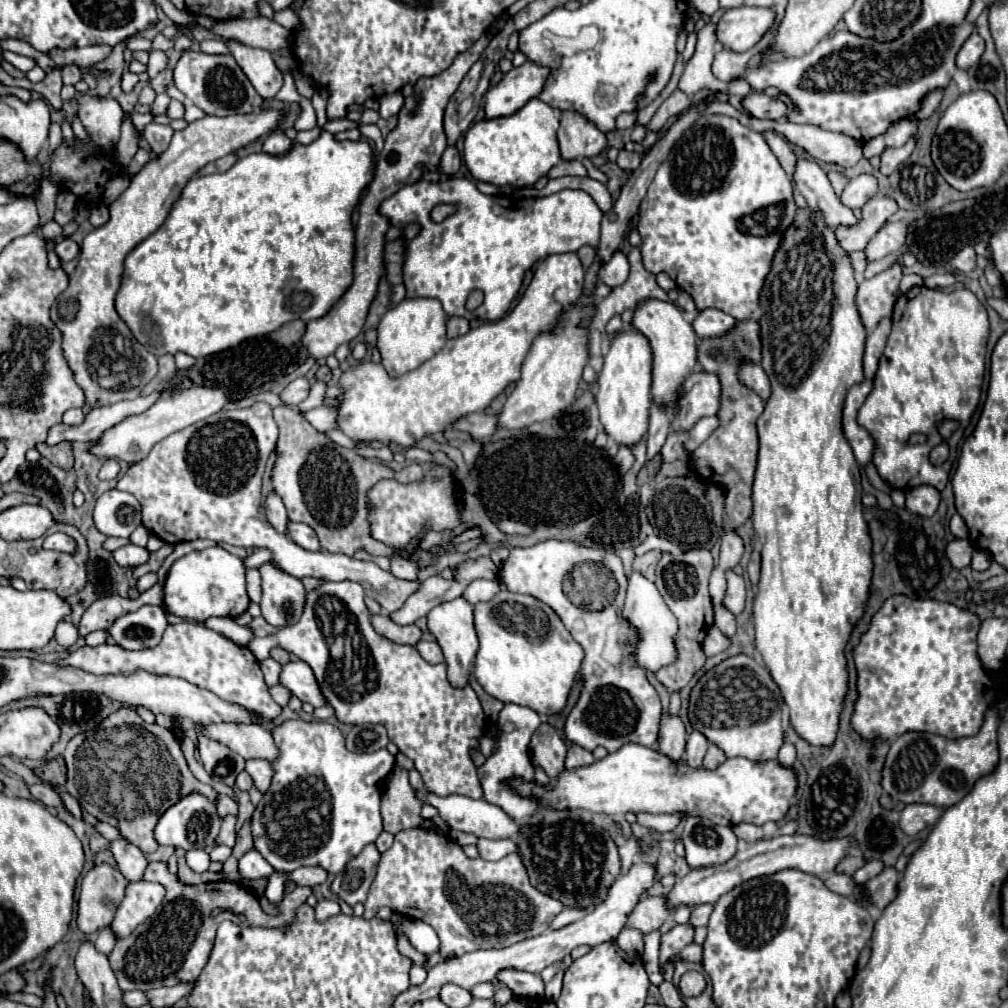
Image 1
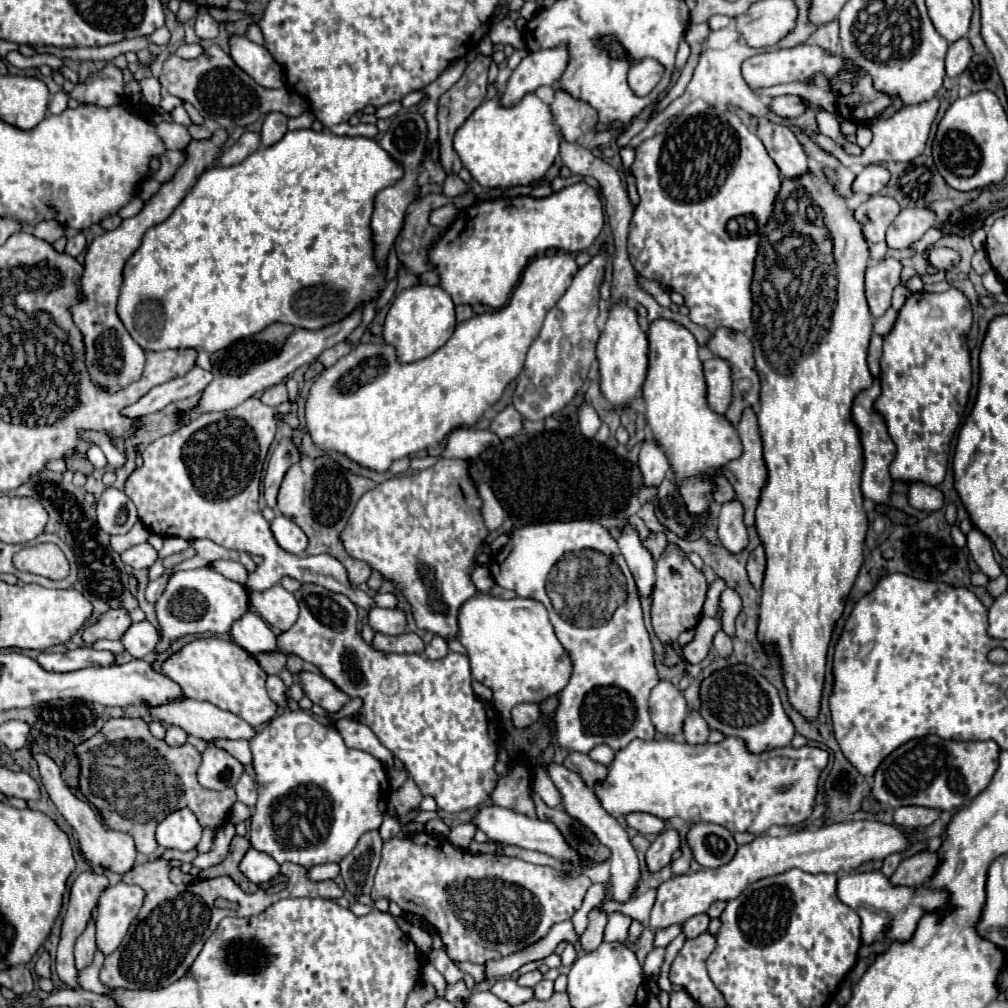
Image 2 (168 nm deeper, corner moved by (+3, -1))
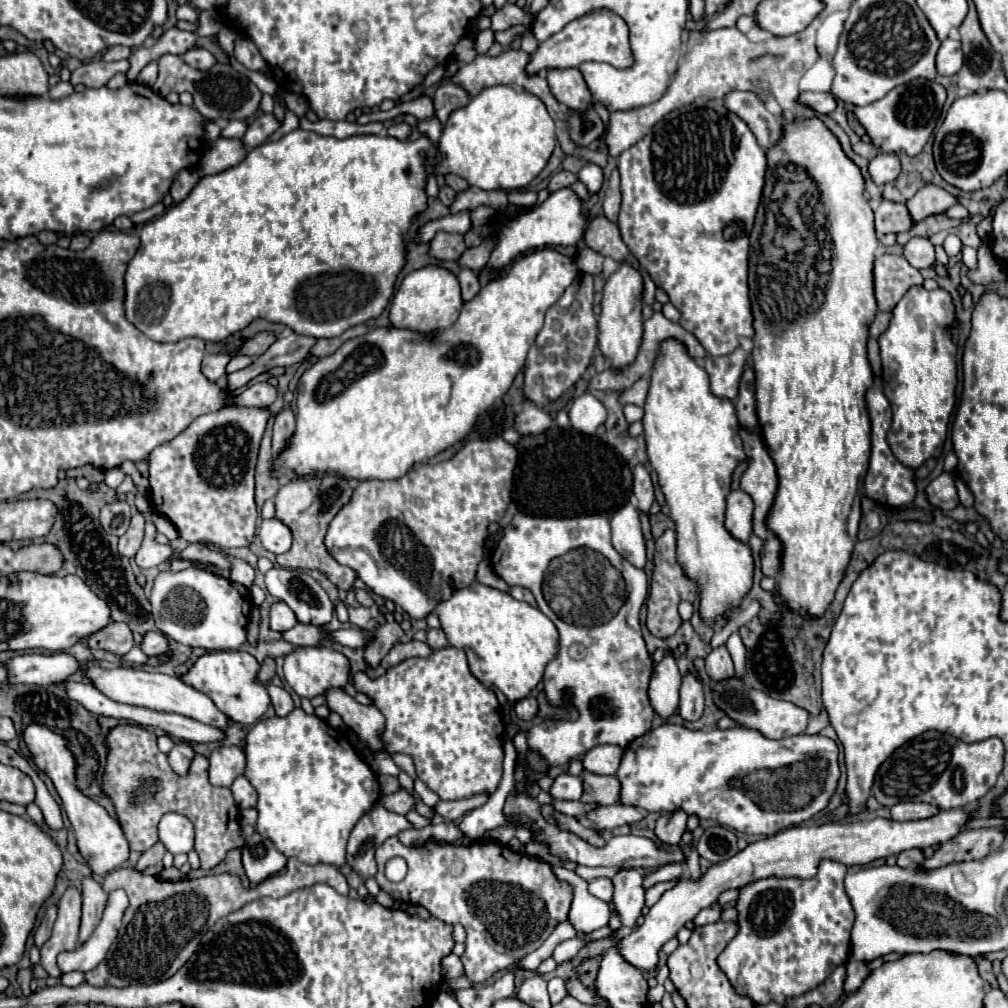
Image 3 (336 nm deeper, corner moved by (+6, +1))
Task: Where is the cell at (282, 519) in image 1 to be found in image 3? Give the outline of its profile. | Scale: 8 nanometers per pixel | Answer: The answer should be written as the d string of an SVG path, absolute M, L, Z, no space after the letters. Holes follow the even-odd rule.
M286 405L276 417L274 417L274 439L272 439L272 449L274 453L282 451L286 447L286 441L294 433L296 427L296 417L290 405Z

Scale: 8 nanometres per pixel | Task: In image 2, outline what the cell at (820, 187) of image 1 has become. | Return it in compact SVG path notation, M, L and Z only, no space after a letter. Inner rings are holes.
M761 119L757 137L763 141L767 153L777 163L785 179L799 179L805 173L811 173L803 145L787 125L777 125L769 119Z

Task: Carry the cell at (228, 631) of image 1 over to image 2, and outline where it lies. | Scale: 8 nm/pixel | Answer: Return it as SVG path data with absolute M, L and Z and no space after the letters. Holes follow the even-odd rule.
M247 611L241 619L237 619L229 635L239 647L249 651L251 655L257 655L261 651L275 651L275 633L255 613Z

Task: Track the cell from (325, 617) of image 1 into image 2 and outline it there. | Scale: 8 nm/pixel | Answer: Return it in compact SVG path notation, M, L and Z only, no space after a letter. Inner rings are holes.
M305 583L295 591L295 599L299 601L299 619L291 629L277 635L277 649L313 663L337 689L349 695L349 699L359 697L363 705L355 713L355 719L373 729L381 743L405 765L421 793L433 797L441 811L465 811L487 801L497 783L497 773L493 769L497 745L487 731L487 707L471 689L469 659L459 653L449 653L443 659L431 661L419 653L397 655L377 651L371 643L363 641L357 629L357 607L349 597Z

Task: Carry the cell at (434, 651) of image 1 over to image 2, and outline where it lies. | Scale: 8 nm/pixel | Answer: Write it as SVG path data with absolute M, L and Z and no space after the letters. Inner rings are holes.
M437 635L433 637L433 641L423 651L423 655L429 657L429 659L443 659L447 653L449 653L449 647L447 647L445 639L443 637L437 637Z

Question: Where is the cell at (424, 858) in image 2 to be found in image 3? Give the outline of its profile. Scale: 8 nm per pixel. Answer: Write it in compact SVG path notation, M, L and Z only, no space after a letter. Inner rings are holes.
M390 837L376 849L374 857L378 863L376 881L396 901L422 905L446 923L464 925L468 937L462 963L466 977L474 985L488 981L498 971L518 965L522 957L548 939L558 923L568 919L572 887L558 881L548 863L514 853L506 845L442 845L430 841L424 847L406 847L396 837ZM392 857L404 857L408 863L408 875L400 883L392 883L384 875L384 865ZM496 945L506 951L496 951ZM510 951L514 959L506 959Z

